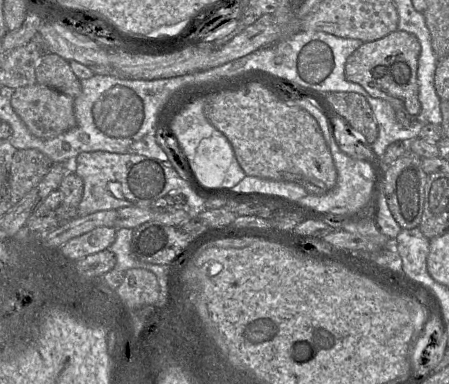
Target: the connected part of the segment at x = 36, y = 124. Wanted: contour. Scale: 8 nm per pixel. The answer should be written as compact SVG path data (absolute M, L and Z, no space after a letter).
M35 83L10 92L10 102L28 130L41 139L52 139L76 125L74 98L54 88Z

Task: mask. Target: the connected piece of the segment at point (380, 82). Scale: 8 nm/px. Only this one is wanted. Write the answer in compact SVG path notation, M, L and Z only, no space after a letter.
M396 30L381 39L365 42L346 60L345 78L361 85L370 96L388 101L404 127L412 127L421 113L418 84L418 59L421 45L409 32Z

